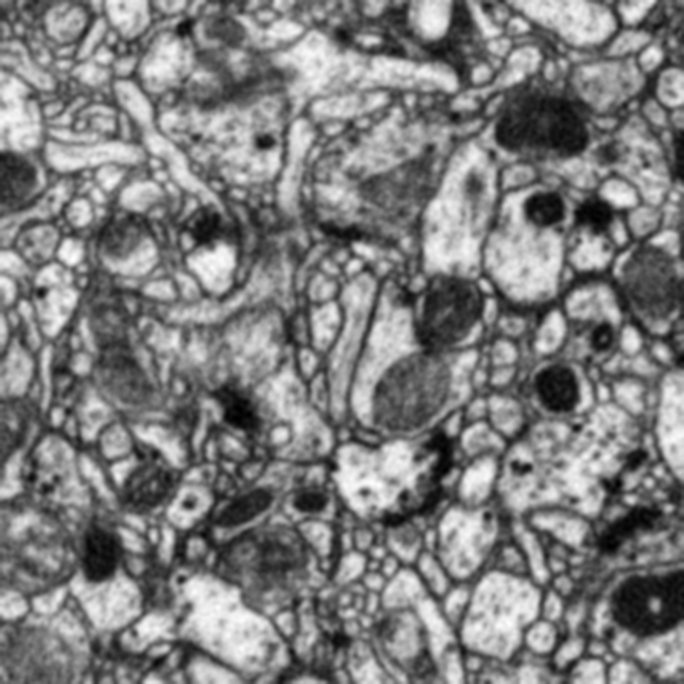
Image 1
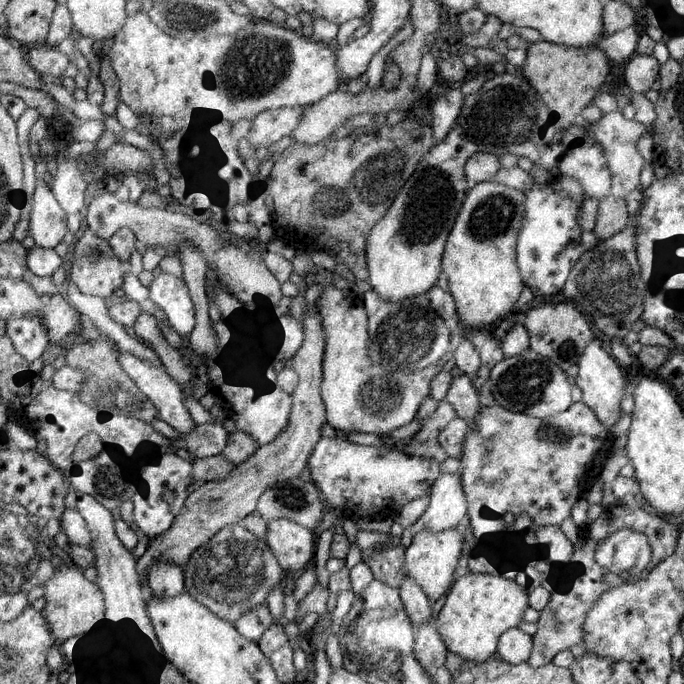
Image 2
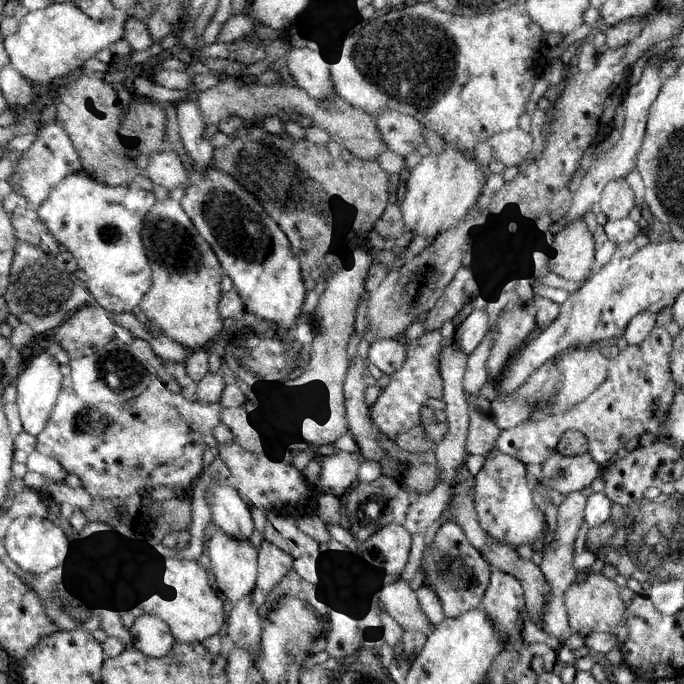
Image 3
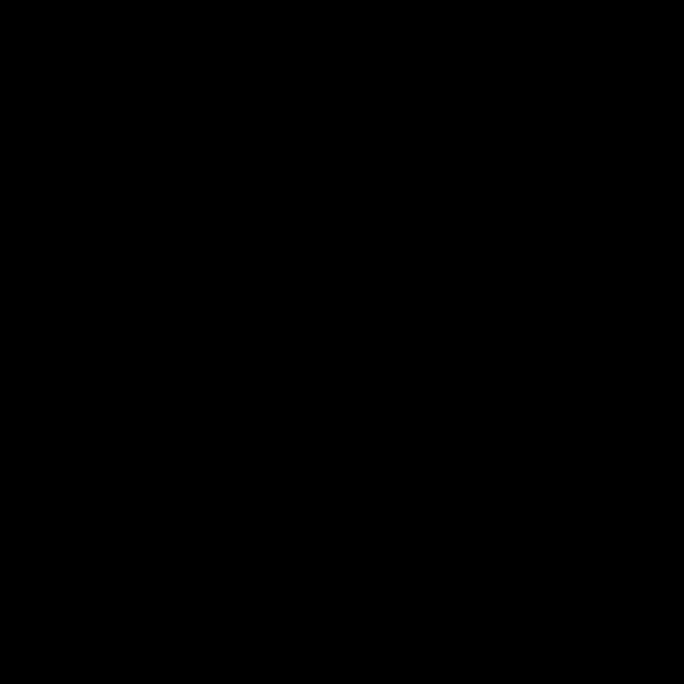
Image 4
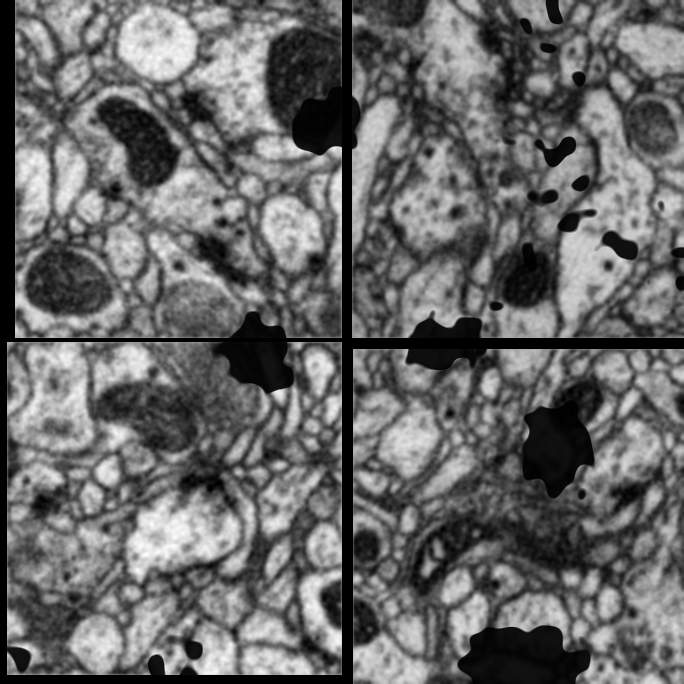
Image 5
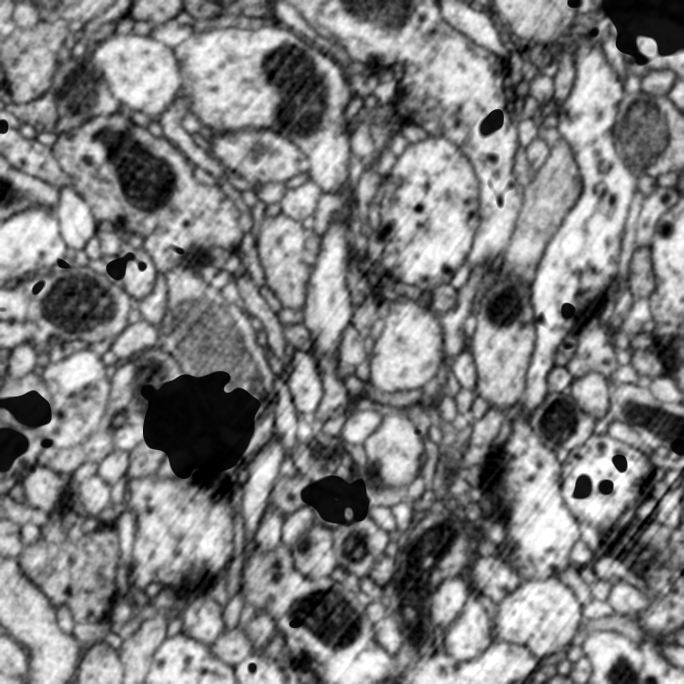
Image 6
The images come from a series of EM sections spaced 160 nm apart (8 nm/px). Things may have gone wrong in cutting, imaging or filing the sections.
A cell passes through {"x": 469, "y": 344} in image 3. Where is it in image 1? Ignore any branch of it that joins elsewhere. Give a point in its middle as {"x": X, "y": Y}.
{"x": 214, "y": 262}

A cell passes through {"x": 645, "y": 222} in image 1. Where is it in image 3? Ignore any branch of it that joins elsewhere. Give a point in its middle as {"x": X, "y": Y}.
{"x": 28, "y": 230}

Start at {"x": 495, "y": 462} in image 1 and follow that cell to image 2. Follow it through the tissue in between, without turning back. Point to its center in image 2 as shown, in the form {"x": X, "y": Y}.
{"x": 448, "y": 505}

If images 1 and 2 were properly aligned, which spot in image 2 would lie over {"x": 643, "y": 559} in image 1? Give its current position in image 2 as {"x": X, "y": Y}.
{"x": 614, "y": 562}

